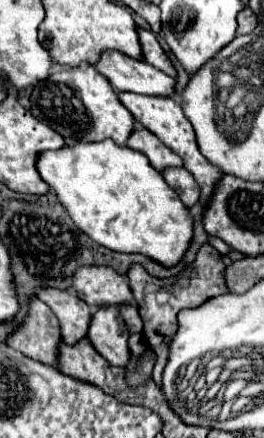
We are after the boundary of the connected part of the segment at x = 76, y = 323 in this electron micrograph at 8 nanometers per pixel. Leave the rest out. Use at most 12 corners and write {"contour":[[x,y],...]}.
{"contour":[[38,288],[66,344],[88,334],[92,308],[68,290]]}

